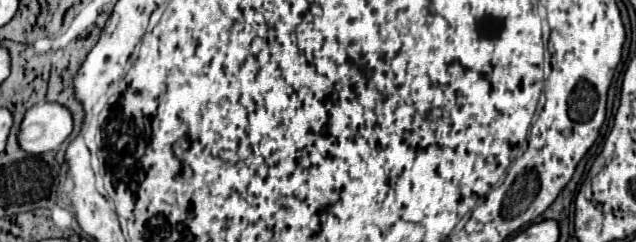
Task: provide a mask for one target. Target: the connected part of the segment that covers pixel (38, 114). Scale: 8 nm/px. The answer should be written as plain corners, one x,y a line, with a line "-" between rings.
38,102
32,106
20,126
18,142
30,154
56,150
74,130
70,110
58,102

